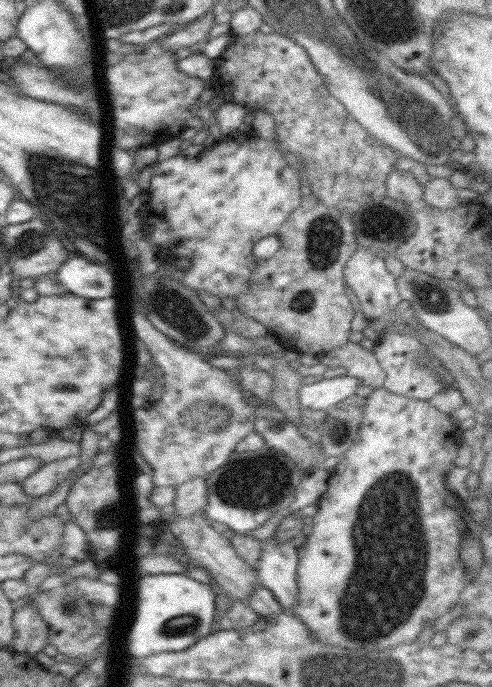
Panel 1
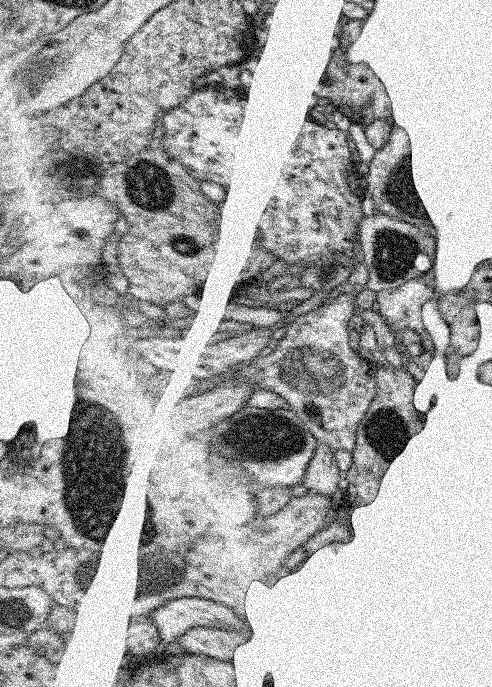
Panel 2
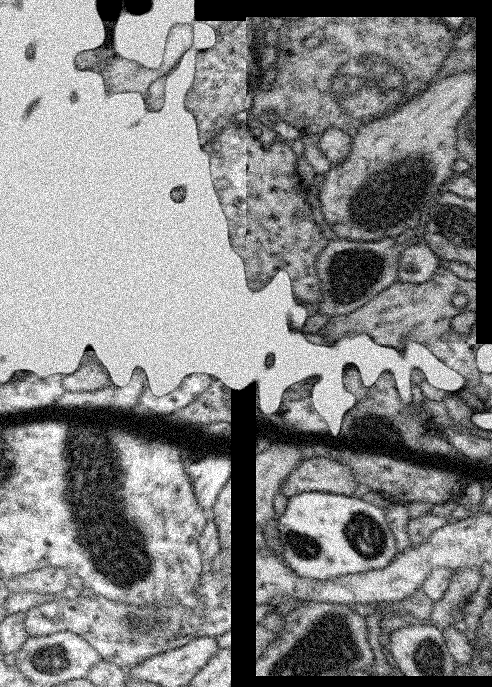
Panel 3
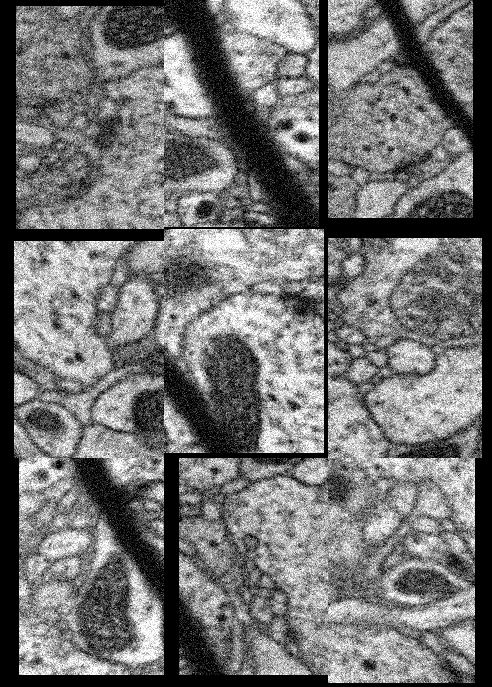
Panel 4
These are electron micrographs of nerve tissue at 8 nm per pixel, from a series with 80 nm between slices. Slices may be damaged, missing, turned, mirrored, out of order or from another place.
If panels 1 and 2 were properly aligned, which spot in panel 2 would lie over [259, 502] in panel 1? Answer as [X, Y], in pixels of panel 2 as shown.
[249, 458]

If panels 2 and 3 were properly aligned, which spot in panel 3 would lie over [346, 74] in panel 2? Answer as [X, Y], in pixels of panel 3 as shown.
[291, 76]

